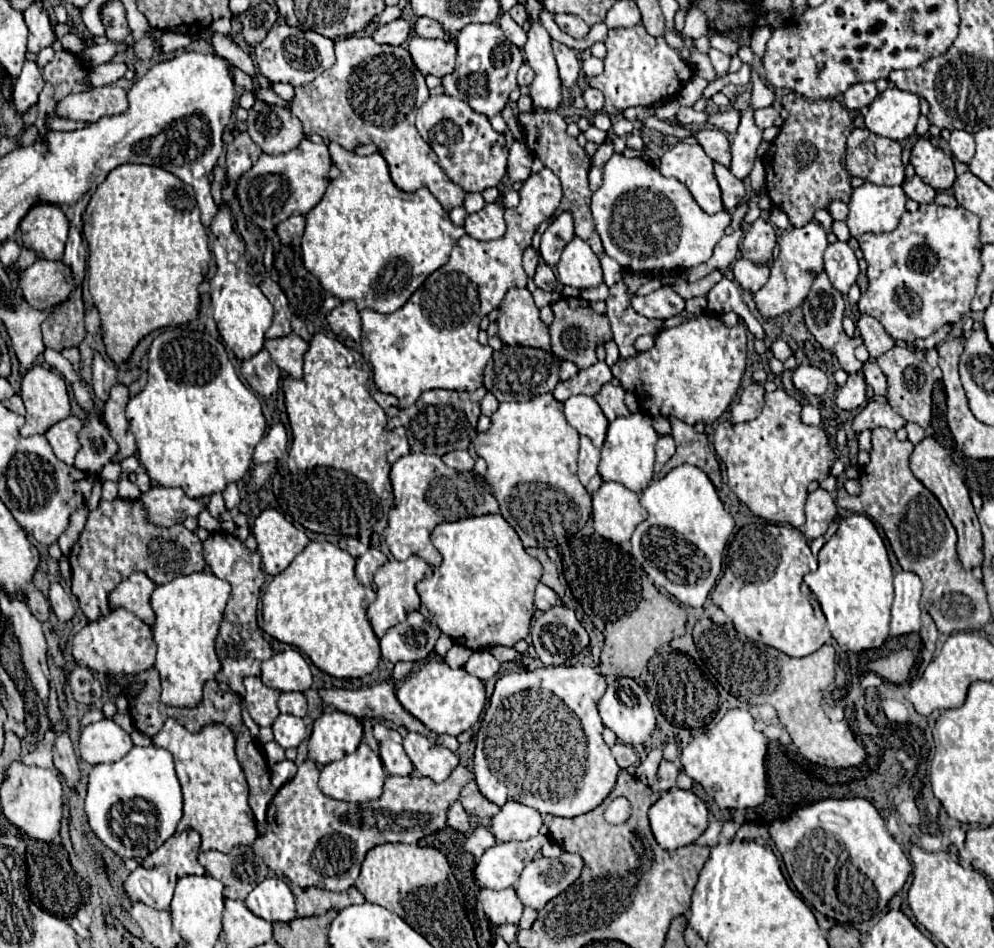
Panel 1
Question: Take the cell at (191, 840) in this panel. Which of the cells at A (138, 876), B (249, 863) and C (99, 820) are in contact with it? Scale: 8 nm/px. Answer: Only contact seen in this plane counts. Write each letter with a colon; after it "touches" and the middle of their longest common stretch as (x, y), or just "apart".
A: touches (158, 866)
B: touches (201, 864)
C: touches (157, 848)

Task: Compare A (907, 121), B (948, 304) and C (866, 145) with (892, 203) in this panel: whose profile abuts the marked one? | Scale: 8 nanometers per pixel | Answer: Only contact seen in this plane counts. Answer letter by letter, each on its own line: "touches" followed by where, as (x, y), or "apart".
A: apart
B: touches (884, 231)
C: touches (883, 184)

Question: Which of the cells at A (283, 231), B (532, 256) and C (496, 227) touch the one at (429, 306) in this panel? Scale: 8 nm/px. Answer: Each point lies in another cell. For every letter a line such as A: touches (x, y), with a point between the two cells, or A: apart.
A: apart
B: touches (521, 262)
C: touches (495, 238)

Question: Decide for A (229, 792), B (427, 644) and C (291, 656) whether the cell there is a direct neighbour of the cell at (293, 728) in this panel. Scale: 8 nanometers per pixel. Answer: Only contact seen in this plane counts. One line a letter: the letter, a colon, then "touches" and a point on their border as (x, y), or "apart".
A: apart
B: apart
C: apart

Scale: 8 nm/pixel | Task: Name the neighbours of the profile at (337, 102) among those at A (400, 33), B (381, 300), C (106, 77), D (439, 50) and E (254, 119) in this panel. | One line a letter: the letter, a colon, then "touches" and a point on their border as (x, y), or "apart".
A: touches (386, 44)
B: touches (405, 190)
C: apart
D: touches (413, 62)
E: touches (298, 120)

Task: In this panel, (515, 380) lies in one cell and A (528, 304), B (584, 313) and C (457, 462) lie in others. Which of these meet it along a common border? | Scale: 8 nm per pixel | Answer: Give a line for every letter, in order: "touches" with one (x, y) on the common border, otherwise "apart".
A: touches (528, 346)
B: touches (556, 356)
C: apart

